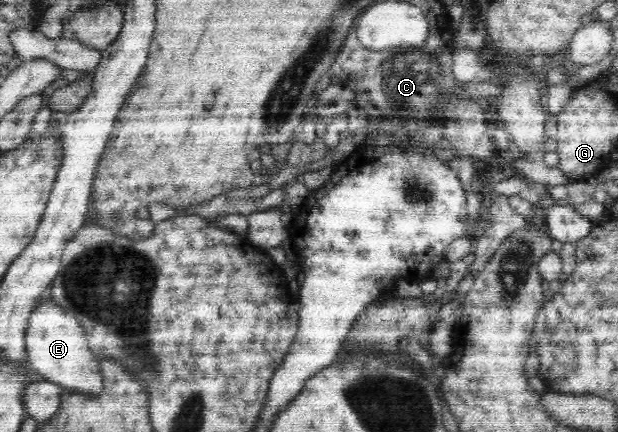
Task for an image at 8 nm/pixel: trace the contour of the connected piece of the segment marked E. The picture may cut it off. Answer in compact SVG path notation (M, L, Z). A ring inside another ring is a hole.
M47 295L40 302L41 304L31 311L25 330L26 361L47 381L65 389L99 394L103 390L100 363L89 348L84 328L74 313L63 310Z

